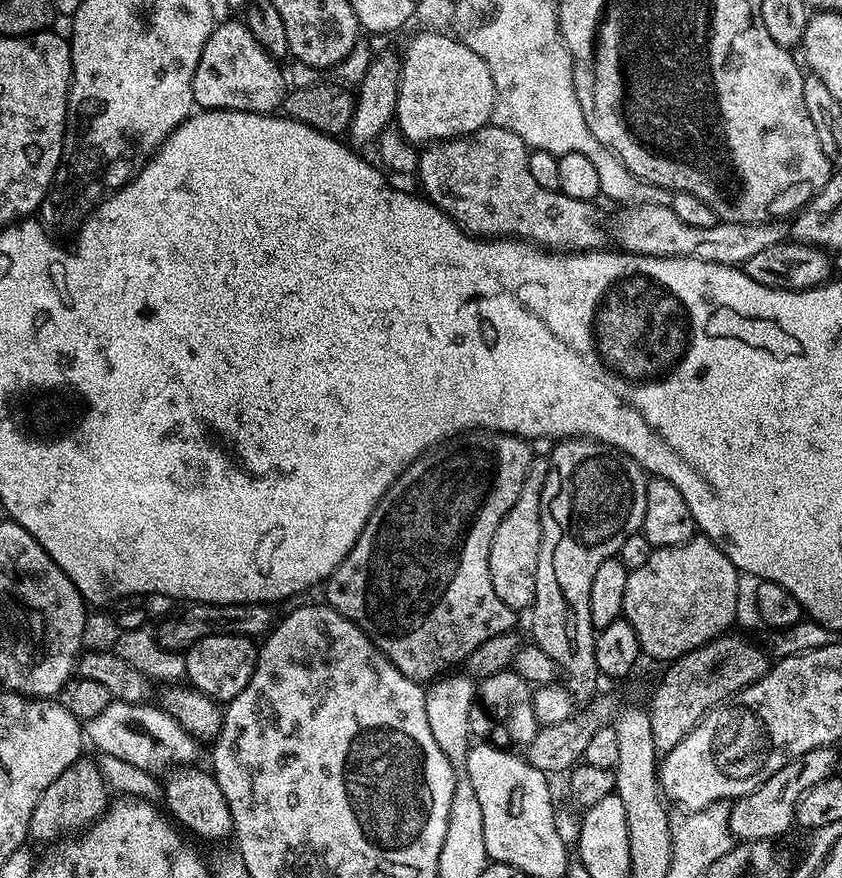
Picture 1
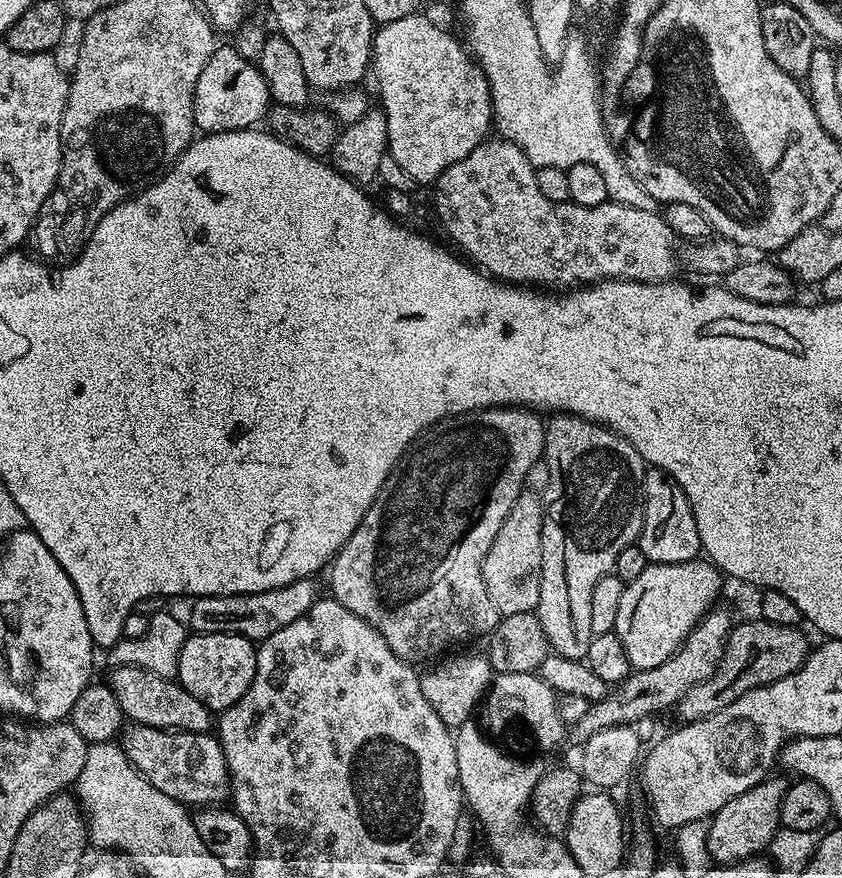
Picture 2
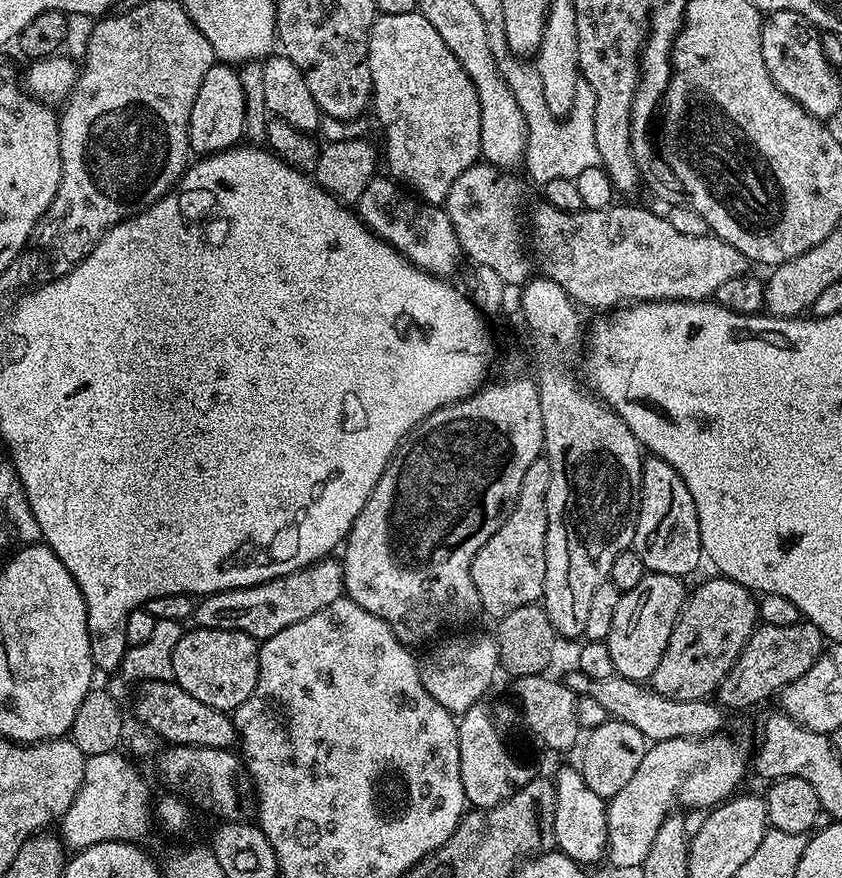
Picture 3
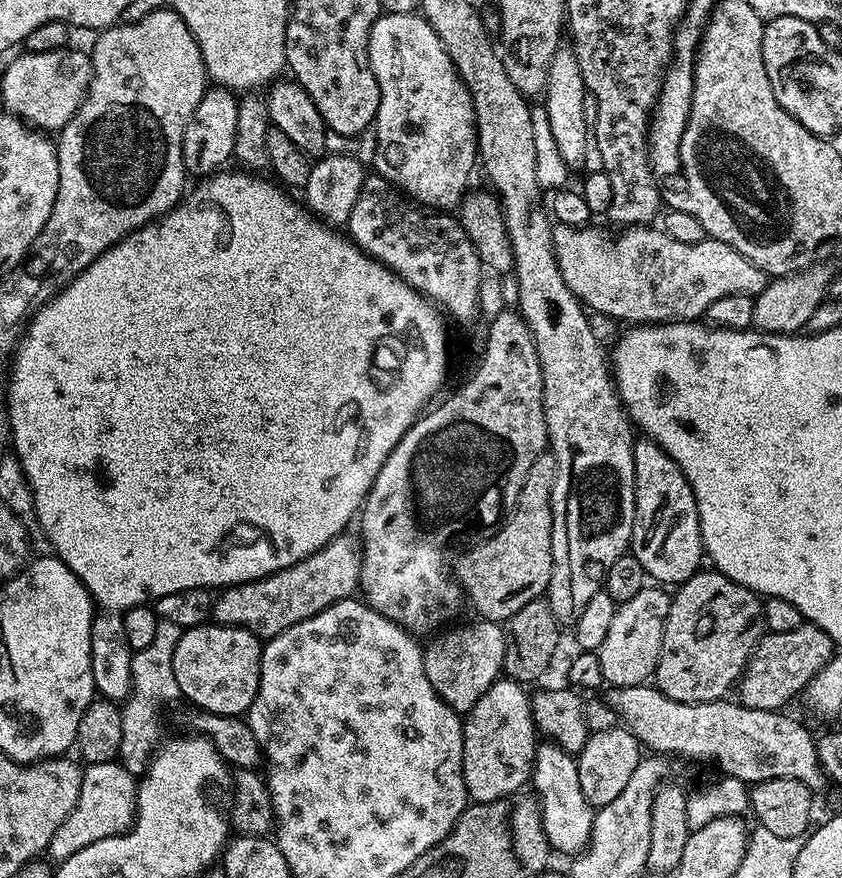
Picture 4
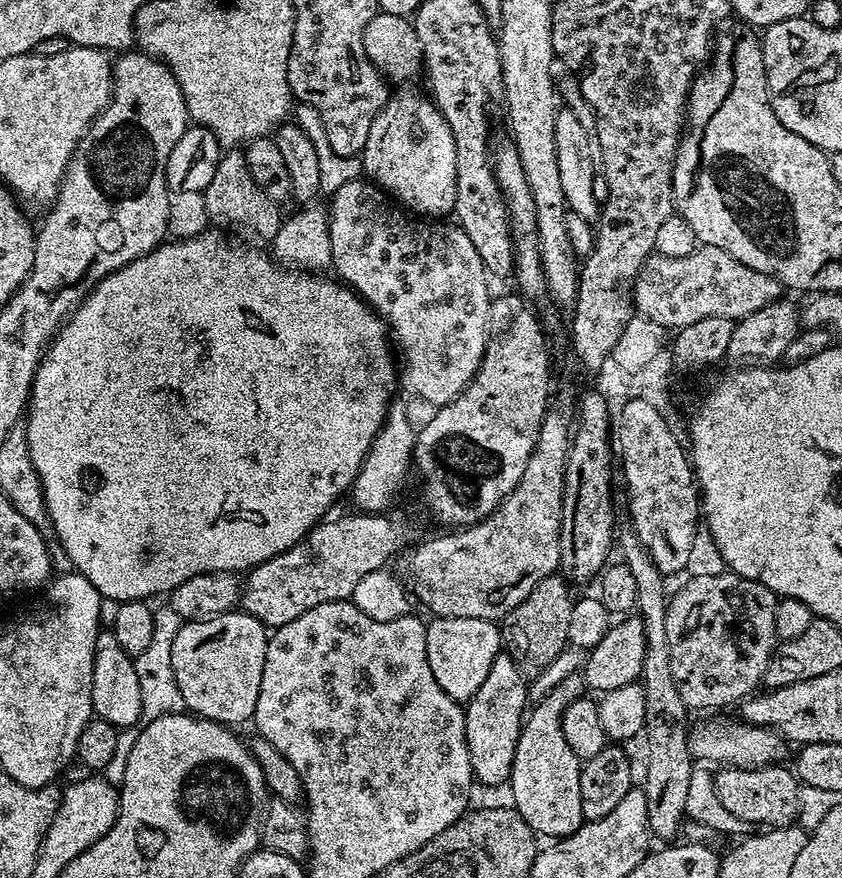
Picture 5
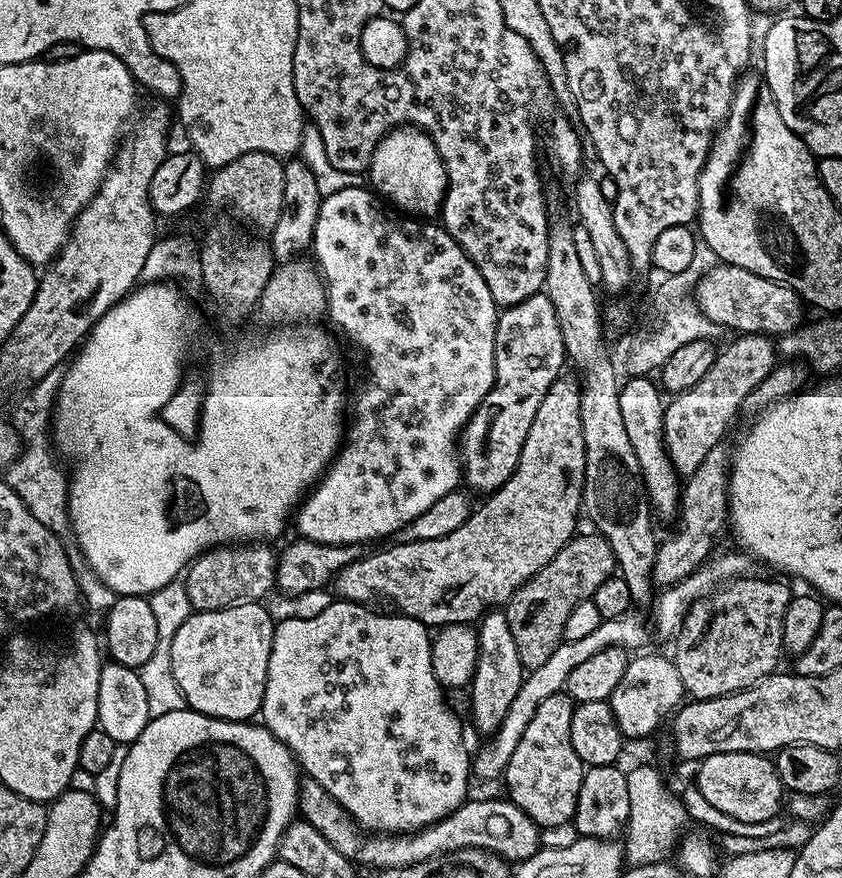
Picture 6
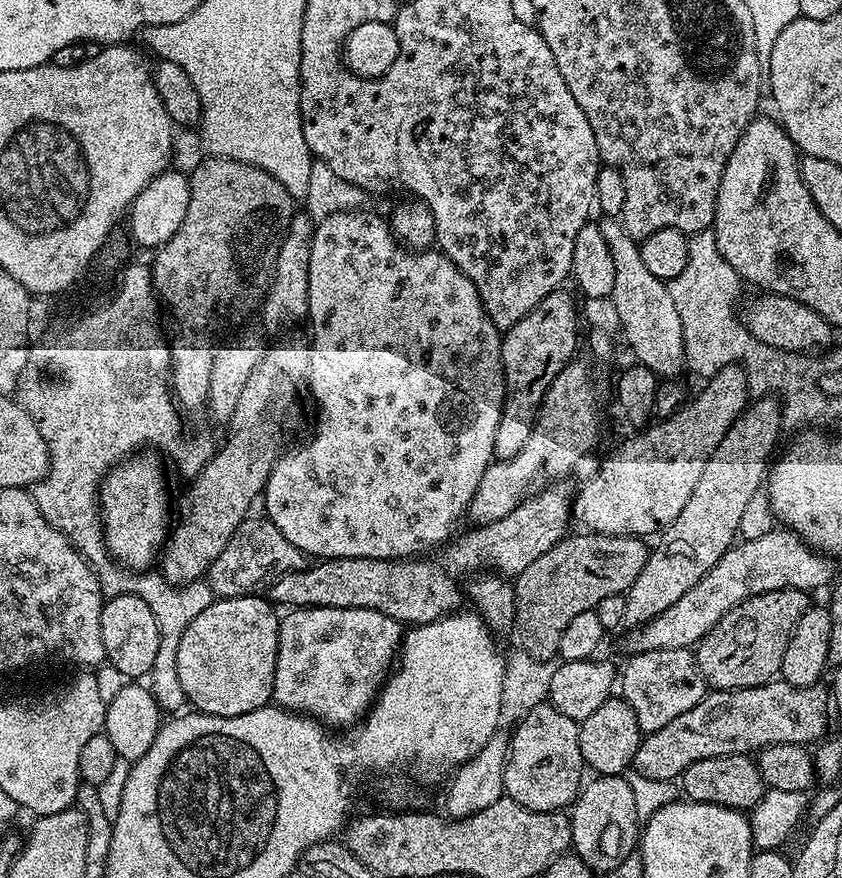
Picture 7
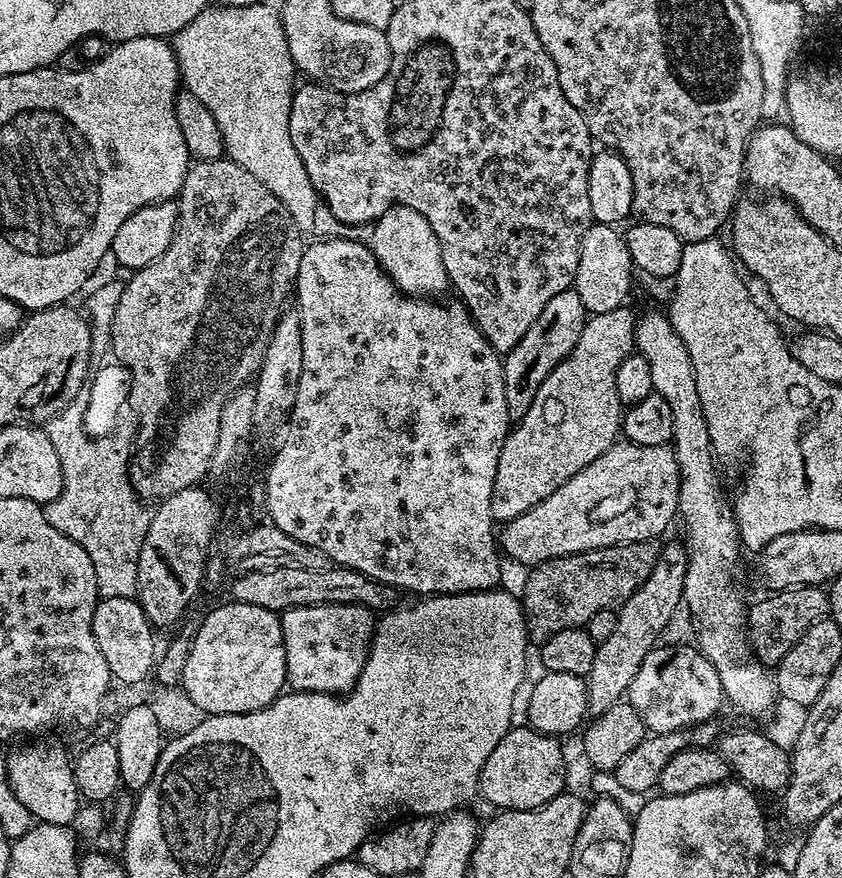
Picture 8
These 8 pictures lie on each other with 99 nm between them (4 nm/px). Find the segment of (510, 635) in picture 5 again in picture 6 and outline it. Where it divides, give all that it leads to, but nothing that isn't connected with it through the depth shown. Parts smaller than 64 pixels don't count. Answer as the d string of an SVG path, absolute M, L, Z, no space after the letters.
M599 534L577 535L566 547L558 550L554 558L534 578L530 578L512 595L503 609L510 622L510 634L518 645L518 658L522 658L525 670L542 666L564 640L566 618L570 618L574 606L583 600L591 600L594 590L617 571L614 550Z

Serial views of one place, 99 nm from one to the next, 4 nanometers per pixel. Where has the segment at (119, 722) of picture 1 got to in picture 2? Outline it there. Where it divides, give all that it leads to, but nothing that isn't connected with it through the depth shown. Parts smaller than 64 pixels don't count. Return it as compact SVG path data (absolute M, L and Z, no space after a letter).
M132 724L122 732L122 747L126 758L162 794L170 794L185 806L220 806L229 799L231 780L224 751L219 739L208 732L173 732L171 728L151 728L145 724Z

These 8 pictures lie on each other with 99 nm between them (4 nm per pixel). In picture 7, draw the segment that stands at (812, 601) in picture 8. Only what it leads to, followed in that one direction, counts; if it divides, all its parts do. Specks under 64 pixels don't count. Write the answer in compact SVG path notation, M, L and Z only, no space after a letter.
M797 588L774 590L743 600L720 619L695 645L694 655L705 685L712 690L756 688L767 684L779 673L782 654L790 634L810 606L809 593Z

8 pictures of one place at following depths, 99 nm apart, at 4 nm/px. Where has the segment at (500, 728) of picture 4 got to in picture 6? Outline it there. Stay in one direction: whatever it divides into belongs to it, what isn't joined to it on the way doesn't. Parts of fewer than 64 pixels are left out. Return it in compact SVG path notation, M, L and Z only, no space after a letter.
M503 610L485 612L478 621L476 636L479 652L476 672L470 683L472 720L478 731L491 734L502 726L506 710L510 710L510 702L514 702L514 697L518 695L526 670L522 666L522 658L518 658L518 645L514 642L514 634L510 634L510 622Z

